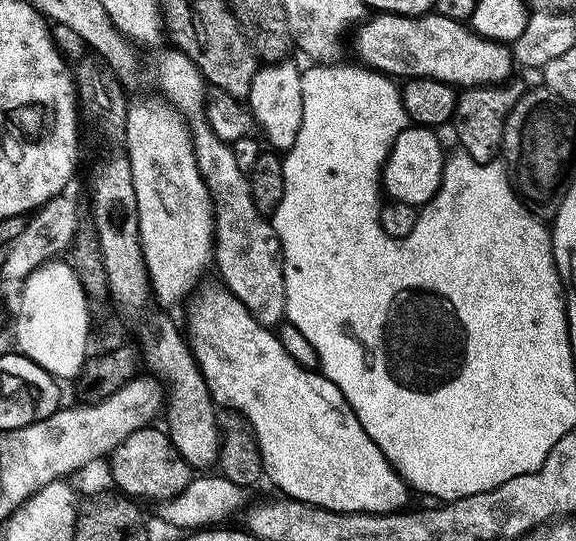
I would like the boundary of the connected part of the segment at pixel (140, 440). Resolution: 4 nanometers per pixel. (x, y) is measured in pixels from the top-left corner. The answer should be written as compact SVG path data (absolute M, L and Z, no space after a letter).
M148 425L139 431L132 432L108 455L109 474L120 493L134 499L150 498L154 504L168 502L177 498L183 488L195 477L193 467L179 456L175 444L171 444L168 433L156 425Z

